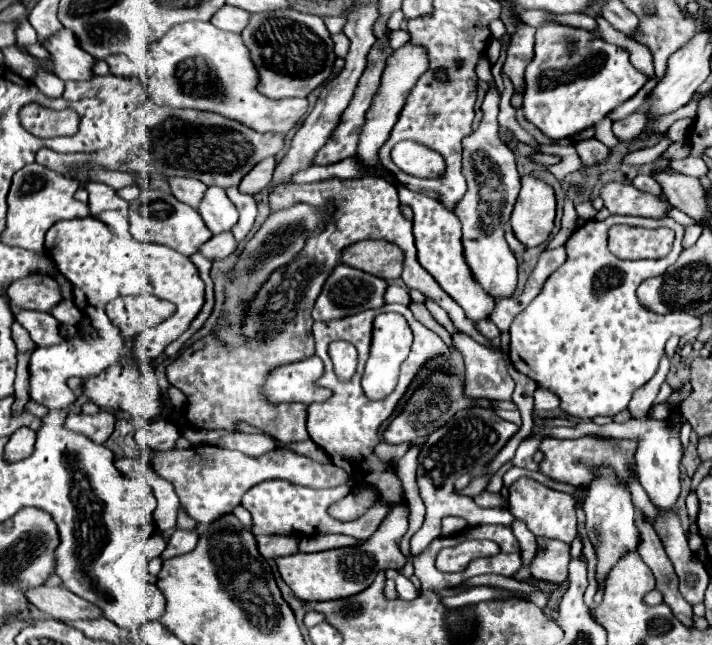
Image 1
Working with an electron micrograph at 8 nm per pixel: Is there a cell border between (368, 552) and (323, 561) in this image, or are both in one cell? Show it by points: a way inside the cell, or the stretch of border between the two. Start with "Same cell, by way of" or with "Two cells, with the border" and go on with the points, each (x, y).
Same cell, by way of (345, 552)

